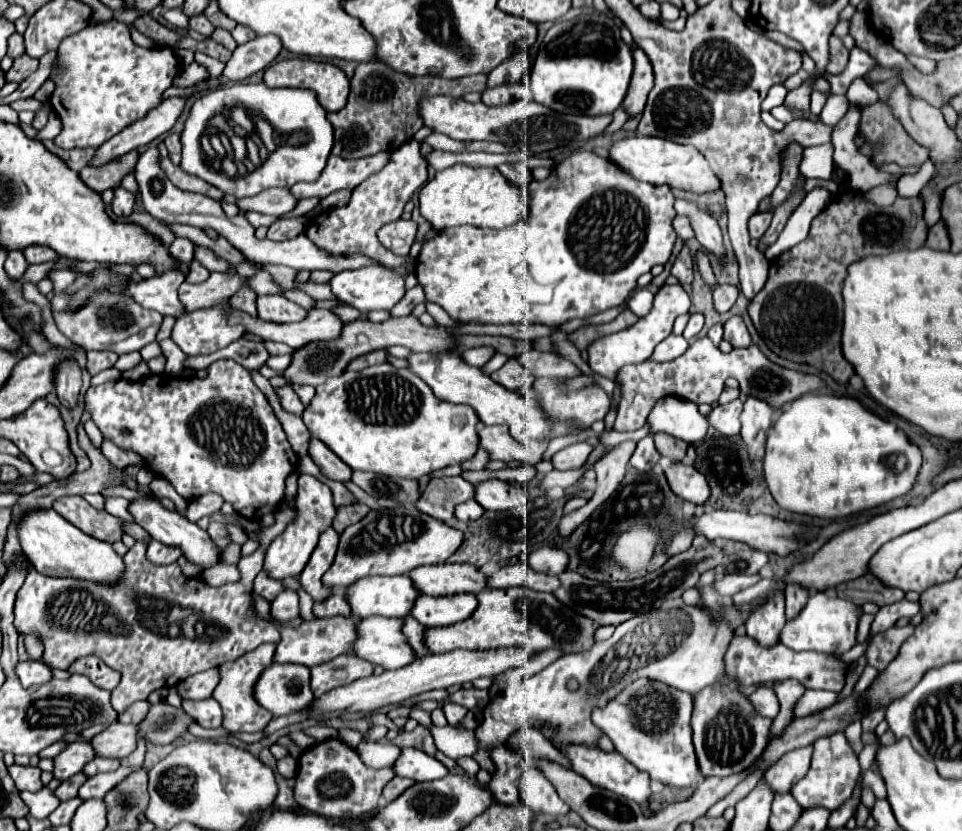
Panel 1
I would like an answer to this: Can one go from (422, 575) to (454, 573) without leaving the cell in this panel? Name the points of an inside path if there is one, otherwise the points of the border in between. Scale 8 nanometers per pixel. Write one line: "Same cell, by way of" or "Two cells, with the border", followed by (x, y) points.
Same cell, by way of (439, 574)

